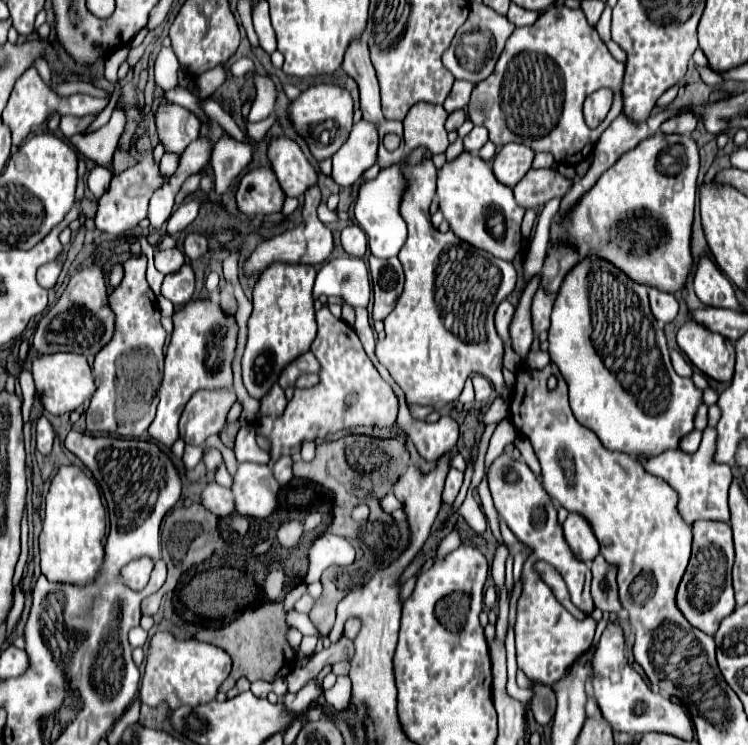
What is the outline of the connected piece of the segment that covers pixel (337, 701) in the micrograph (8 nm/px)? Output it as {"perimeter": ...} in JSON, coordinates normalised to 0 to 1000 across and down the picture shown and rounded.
{"perimeter":[[[453,907],[448,919],[432,929],[434,933],[434,941],[440,946],[445,946],[448,952],[461,952],[464,944],[467,944],[467,936],[469,936],[471,917],[467,907]]]}

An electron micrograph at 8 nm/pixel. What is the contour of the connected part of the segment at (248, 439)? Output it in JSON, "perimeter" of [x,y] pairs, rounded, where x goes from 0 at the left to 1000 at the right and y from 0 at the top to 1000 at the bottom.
{"perimeter":[[[338,570],[322,573],[314,587],[314,613],[320,621],[325,619],[341,619],[341,621],[360,621],[360,608],[352,605],[341,592],[341,576]]]}

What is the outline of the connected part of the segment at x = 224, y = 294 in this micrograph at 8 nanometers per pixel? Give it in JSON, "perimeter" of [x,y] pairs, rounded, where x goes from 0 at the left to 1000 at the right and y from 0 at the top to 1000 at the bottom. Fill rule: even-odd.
{"perimeter":[[[295,387],[294,407],[298,420],[316,420],[317,409],[316,401],[309,391],[303,387]]]}

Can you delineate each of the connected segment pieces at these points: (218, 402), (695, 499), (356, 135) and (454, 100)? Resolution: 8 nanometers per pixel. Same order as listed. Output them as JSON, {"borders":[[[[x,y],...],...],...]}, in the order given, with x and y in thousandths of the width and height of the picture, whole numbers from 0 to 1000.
{"borders":[[[[311,522],[261,528],[239,565],[242,589],[250,597],[274,597],[277,587],[290,584],[293,576],[301,570],[303,554],[314,538],[317,530]]],[[[956,573],[943,576],[937,600],[926,611],[913,608],[908,603],[889,605],[889,608],[862,619],[862,630],[868,635],[889,643],[908,662],[908,689],[913,691],[913,697],[921,705],[926,705],[932,697],[975,702],[972,659],[977,651],[977,627],[956,619]]],[[[477,162],[472,179],[459,192],[459,197],[445,208],[445,232],[443,238],[453,248],[472,248],[483,240],[485,230],[493,227],[504,213],[507,179],[496,162]]],[[[608,109],[606,111],[606,119],[598,130],[598,136],[592,138],[592,144],[603,152],[603,149],[611,149],[611,146],[622,146],[627,133],[630,133],[630,125],[632,125],[632,111],[630,109]]]]}

